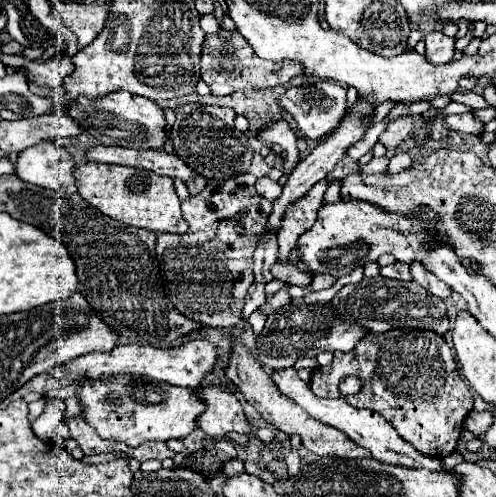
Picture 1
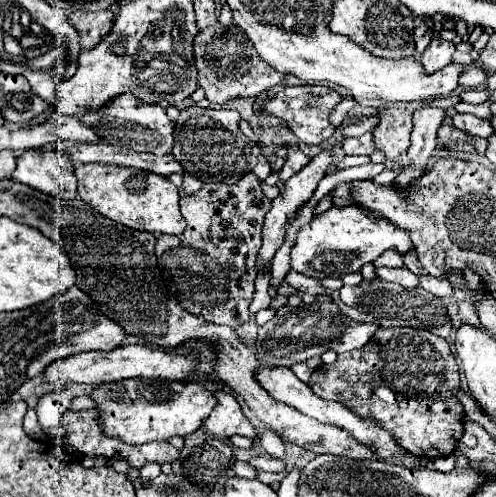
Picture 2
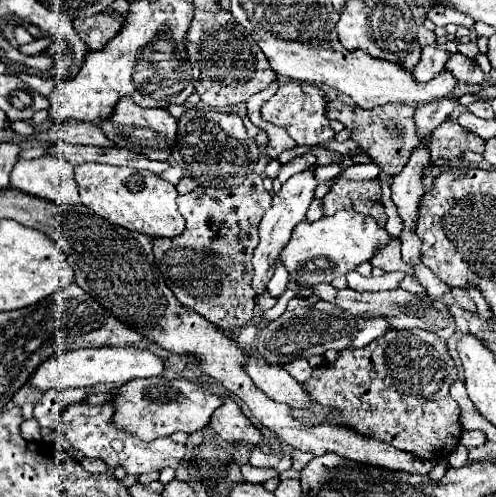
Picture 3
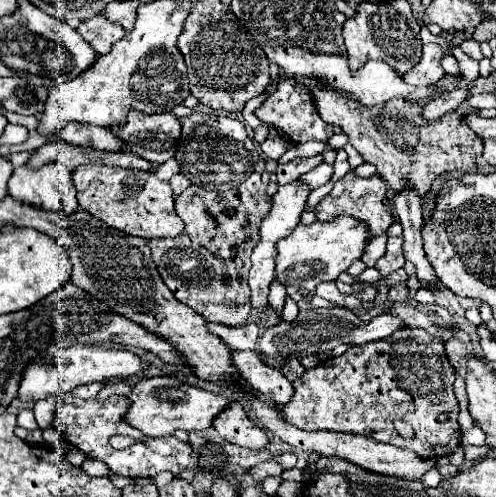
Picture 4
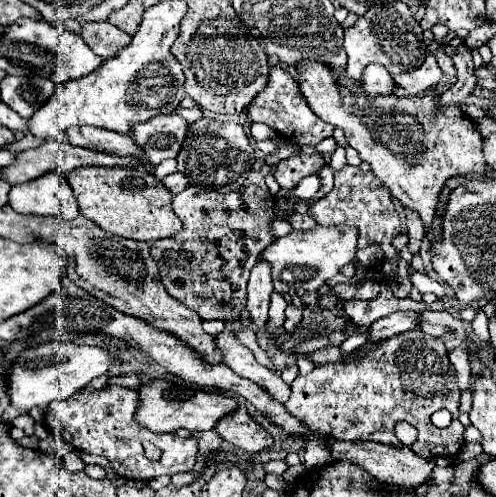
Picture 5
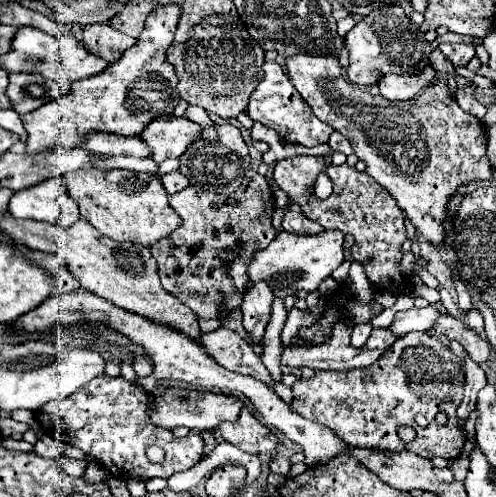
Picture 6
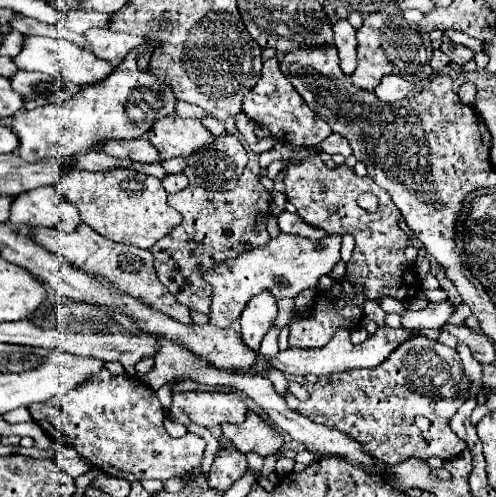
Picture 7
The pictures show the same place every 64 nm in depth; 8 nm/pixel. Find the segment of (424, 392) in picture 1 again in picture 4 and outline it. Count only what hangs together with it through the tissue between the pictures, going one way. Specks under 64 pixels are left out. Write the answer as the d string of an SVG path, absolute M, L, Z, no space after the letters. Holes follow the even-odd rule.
M402 328L396 336L388 336L388 340L376 340L364 346L352 346L338 358L322 360L316 368L308 370L302 378L294 382L294 398L284 406L284 416L298 428L308 430L336 430L350 432L374 438L376 442L386 442L398 448L408 448L416 452L420 458L436 458L448 456L460 444L460 426L458 426L458 400L454 398L452 384L456 378L456 370L450 364L444 340L428 334L420 328ZM448 414L446 422L440 422L438 416ZM404 420L414 428L414 438L404 438L396 432L394 422Z

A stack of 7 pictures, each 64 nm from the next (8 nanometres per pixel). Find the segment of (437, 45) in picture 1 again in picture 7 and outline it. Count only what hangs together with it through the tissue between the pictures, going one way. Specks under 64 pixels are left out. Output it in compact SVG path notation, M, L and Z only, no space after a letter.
M388 74L384 76L384 80L380 80L380 84L374 88L374 94L382 100L382 102L396 102L402 98L408 98L412 94L414 82L402 78L402 76L394 76Z

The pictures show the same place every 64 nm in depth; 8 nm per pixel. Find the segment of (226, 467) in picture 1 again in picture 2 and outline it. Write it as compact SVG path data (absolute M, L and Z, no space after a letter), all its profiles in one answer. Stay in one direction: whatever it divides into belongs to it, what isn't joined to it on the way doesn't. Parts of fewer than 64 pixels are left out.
M234 462L232 466L230 466L230 470L232 470L232 474L234 476L244 476L244 478L256 478L256 470L248 464L248 462Z

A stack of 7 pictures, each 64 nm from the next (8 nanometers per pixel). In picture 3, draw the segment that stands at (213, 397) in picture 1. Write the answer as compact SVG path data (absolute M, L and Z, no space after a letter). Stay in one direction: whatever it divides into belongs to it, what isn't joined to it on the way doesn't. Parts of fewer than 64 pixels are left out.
M224 398L224 404L212 414L208 426L228 442L234 440L244 440L250 444L262 442L260 430L248 420L248 416L240 410L240 406L232 398Z

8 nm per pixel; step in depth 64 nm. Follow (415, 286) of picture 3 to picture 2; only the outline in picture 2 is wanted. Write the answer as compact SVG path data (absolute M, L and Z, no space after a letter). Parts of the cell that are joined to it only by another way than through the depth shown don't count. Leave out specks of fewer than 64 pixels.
M406 266L404 268L388 268L388 274L386 274L386 268L376 268L376 274L378 274L378 278L388 280L388 282L398 282L402 286L418 286L418 278Z

